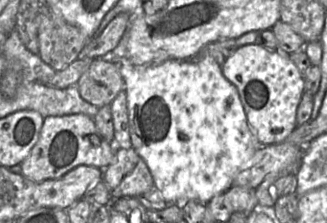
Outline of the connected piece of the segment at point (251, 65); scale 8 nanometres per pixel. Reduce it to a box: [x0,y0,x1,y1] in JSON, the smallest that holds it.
[222,43,305,145]

